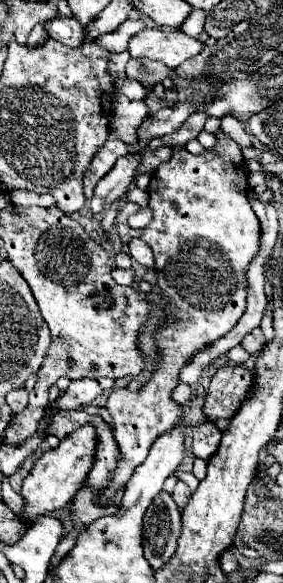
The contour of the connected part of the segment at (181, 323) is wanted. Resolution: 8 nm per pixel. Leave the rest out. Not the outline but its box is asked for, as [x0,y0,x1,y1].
[101,130,261,502]

